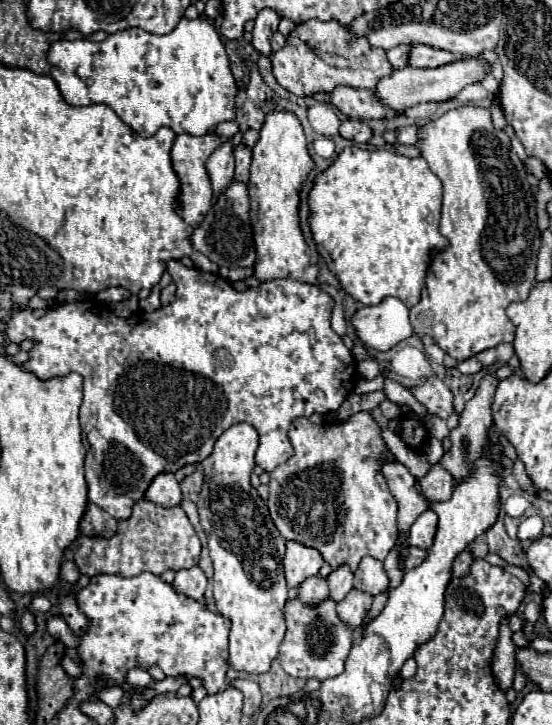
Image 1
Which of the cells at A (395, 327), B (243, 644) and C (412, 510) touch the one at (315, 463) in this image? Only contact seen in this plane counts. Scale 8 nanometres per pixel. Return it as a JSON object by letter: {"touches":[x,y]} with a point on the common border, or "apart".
{"A":"apart","B":{"touches":[273,522]},"C":{"touches":[391,494]}}

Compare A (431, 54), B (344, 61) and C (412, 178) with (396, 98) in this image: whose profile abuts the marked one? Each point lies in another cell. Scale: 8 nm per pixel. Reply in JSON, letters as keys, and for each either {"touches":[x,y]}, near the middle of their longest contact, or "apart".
{"A":{"touches":[433,66]},"B":{"touches":[382,78]},"C":"apart"}

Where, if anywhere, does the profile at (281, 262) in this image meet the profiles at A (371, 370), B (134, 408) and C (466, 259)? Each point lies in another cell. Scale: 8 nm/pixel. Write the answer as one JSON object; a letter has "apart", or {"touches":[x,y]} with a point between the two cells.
{"A":"apart","B":{"touches":[282,279]},"C":"apart"}

